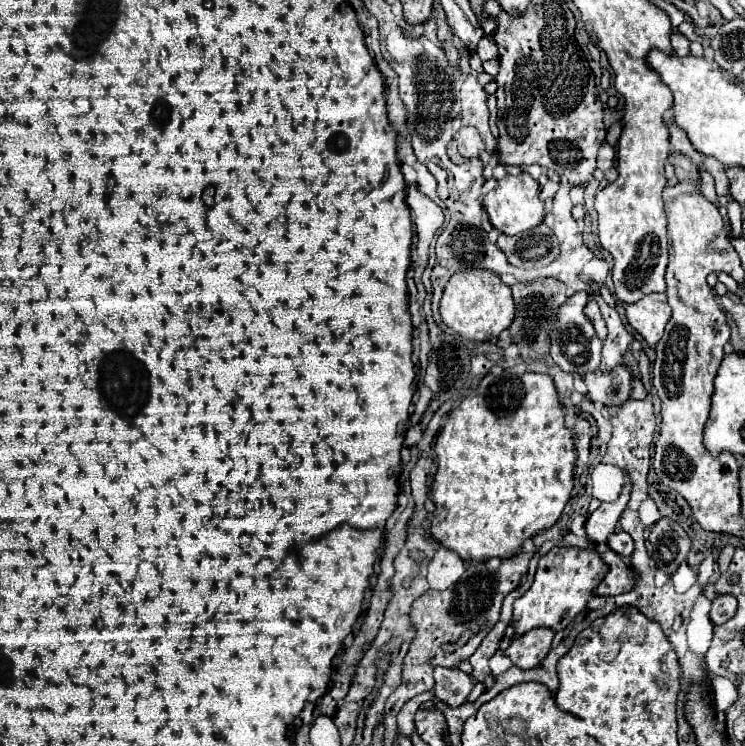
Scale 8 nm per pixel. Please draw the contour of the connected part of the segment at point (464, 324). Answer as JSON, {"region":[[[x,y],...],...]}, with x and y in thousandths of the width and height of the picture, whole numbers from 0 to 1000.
{"region":[[[616,365],[605,370],[592,399],[592,429],[616,450],[627,456],[654,458],[664,456],[675,442],[681,442],[691,424],[691,410],[686,399],[686,386],[672,378],[664,365]]]}

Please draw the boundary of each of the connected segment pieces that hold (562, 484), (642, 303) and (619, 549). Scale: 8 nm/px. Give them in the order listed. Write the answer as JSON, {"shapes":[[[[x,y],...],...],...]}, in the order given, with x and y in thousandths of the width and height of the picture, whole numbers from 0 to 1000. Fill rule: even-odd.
{"shapes":[[[[670,496],[654,501],[635,528],[603,552],[597,574],[584,590],[587,635],[576,668],[584,676],[576,716],[597,735],[613,740],[624,753],[686,748],[707,721],[740,708],[766,670],[772,598],[758,574],[742,509],[732,501],[686,501]]],[[[890,391],[868,394],[850,408],[839,408],[839,421],[842,432],[868,456],[871,464],[877,464],[890,450],[893,434],[901,426],[901,410]]],[[[823,713],[820,718],[817,718],[817,724],[815,724],[815,729],[817,729],[817,735],[820,737],[826,737],[828,743],[834,743],[834,745],[847,745],[847,740],[850,740],[850,724],[847,724],[847,718],[842,716],[842,713]]]]}

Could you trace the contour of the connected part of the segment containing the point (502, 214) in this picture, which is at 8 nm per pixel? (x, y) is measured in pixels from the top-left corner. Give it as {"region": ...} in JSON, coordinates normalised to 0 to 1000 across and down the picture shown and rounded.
{"region":[[[707,231],[681,233],[678,239],[667,241],[667,249],[651,260],[648,279],[656,287],[662,306],[667,306],[675,314],[697,314],[697,311],[713,308],[723,298],[729,298],[729,290],[732,290],[729,271],[723,265],[723,247]]]}

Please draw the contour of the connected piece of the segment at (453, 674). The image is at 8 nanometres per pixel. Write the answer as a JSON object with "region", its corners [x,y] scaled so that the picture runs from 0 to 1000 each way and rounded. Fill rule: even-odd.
{"region":[[[584,895],[584,933],[603,944],[603,946],[619,946],[627,933],[635,925],[632,909],[619,901],[616,895]]]}

